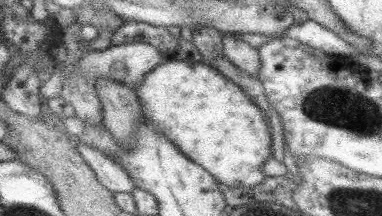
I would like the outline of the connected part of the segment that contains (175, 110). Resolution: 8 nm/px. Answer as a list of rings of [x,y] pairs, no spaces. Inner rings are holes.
[[[170,60],[149,74],[142,84],[136,85],[136,90],[142,99],[144,112],[151,119],[150,123],[160,126],[160,130],[168,134],[192,161],[208,169],[222,184],[230,188],[242,185],[254,187],[268,180],[264,165],[274,155],[272,125],[260,105],[252,101],[242,86],[220,73],[217,67],[205,62]]]

